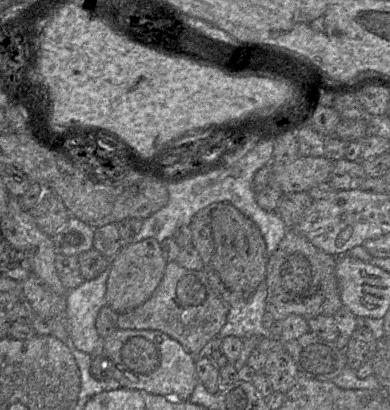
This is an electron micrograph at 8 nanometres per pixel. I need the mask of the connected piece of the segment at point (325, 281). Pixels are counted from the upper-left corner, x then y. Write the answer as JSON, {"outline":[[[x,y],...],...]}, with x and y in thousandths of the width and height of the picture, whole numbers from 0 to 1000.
{"outline":[[[741,556],[710,607],[685,632],[682,761],[718,783],[746,766],[769,768],[785,780],[815,768],[854,771],[877,749],[862,676],[862,629]]]}

